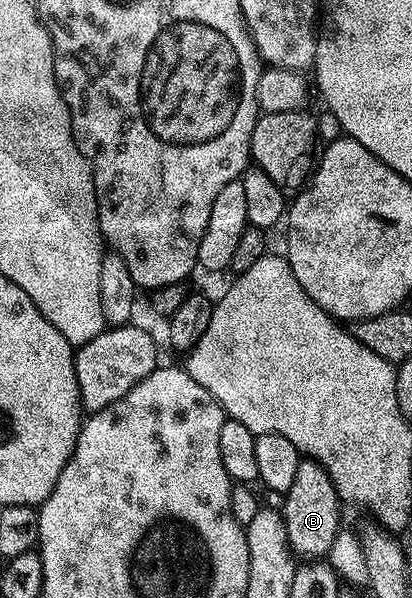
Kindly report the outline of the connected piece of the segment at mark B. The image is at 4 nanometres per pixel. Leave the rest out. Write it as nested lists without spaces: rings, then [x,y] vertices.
[[[300,459],[293,486],[283,497],[283,521],[289,534],[289,546],[303,562],[319,562],[330,557],[331,547],[341,530],[339,524],[341,501],[327,471],[317,461]]]

